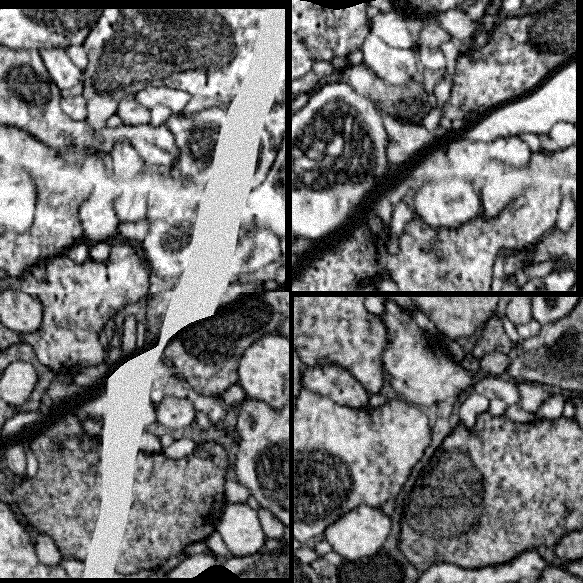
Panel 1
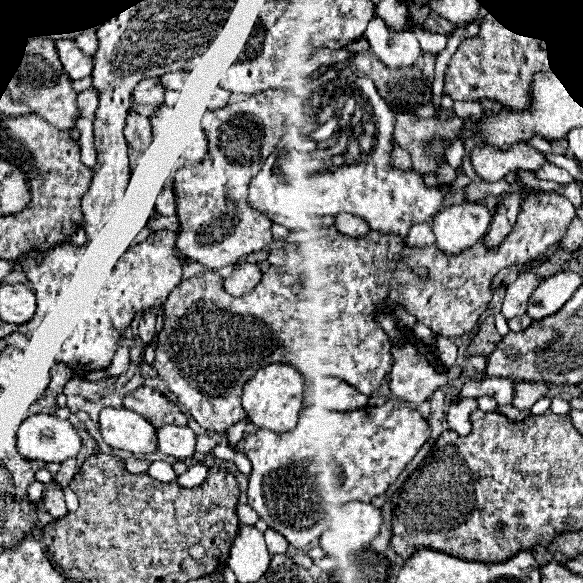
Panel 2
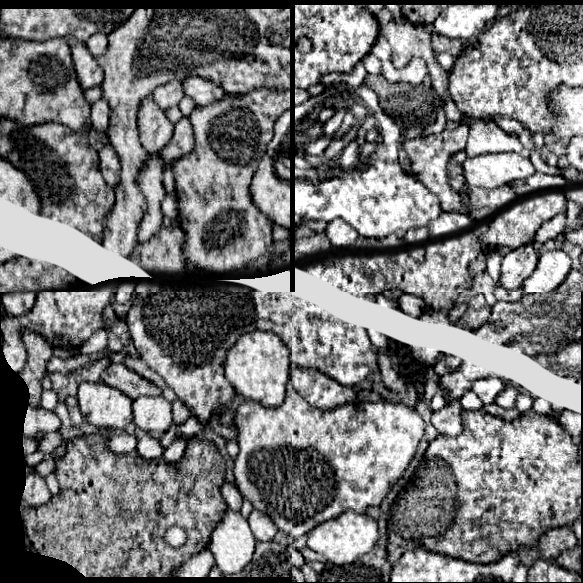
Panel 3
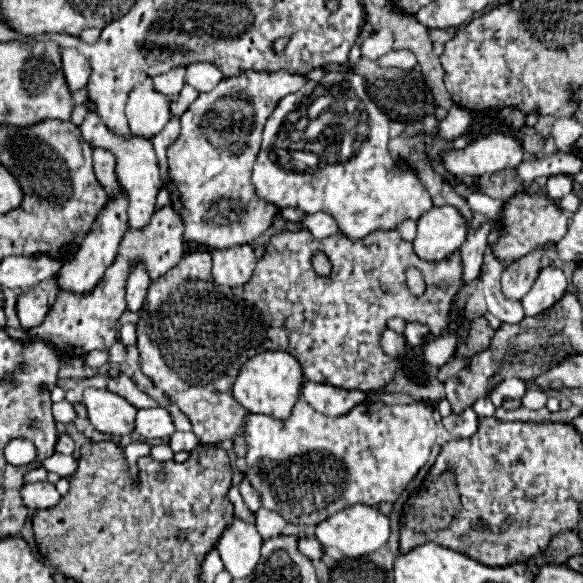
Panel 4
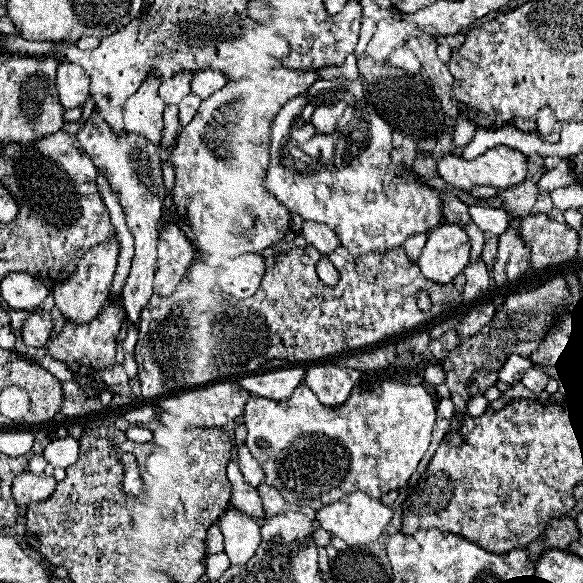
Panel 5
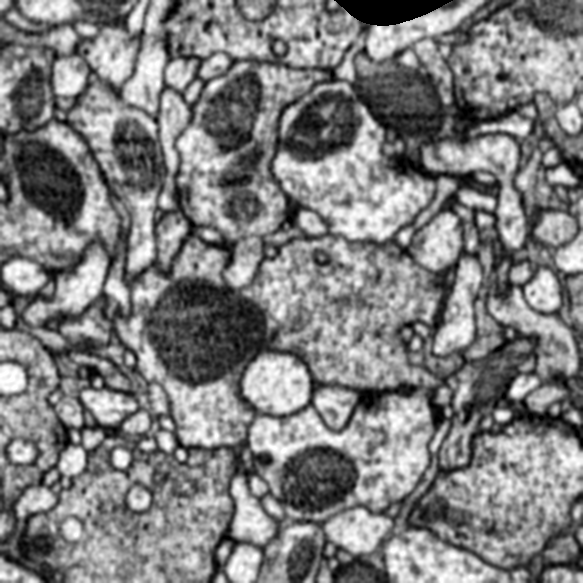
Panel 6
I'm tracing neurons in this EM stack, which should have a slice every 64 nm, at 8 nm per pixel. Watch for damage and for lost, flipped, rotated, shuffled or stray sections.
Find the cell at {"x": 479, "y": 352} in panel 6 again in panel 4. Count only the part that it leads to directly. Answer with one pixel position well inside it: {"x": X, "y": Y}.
{"x": 481, "y": 334}

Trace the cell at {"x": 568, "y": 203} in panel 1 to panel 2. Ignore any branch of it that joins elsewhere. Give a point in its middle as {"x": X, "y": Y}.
{"x": 576, "y": 236}

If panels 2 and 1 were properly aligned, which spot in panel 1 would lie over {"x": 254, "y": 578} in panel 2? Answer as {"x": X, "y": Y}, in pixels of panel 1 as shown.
{"x": 245, "y": 554}

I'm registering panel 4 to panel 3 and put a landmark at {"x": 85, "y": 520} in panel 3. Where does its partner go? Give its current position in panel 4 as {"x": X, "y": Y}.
{"x": 93, "y": 522}

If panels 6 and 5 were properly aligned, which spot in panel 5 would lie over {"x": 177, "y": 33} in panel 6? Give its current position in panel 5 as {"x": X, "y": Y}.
{"x": 177, "y": 43}

